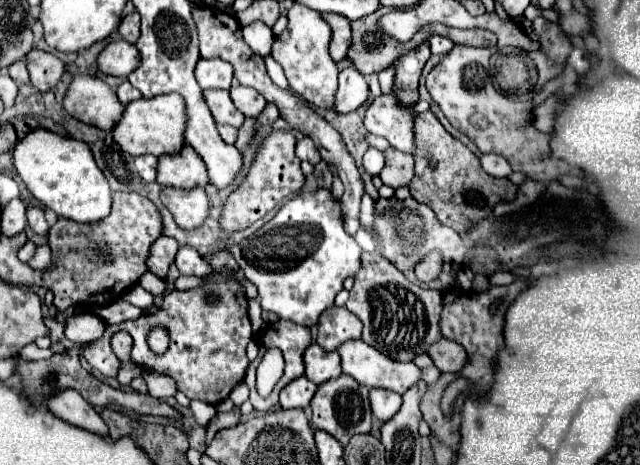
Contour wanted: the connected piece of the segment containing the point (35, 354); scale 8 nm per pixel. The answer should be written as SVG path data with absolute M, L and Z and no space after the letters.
M28 344L28 346L24 346L24 348L20 350L18 356L20 356L22 360L26 360L26 362L30 362L30 360L44 360L44 358L52 358L52 356L54 356L54 350L52 350L52 348L42 350L42 348L38 348L36 344Z

